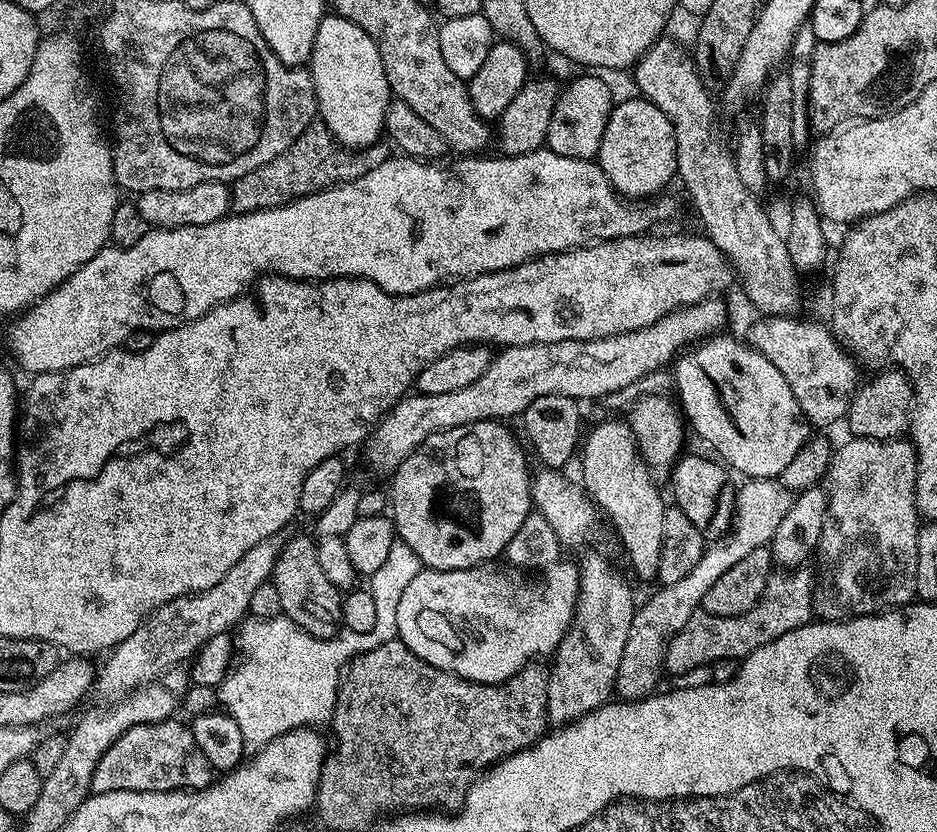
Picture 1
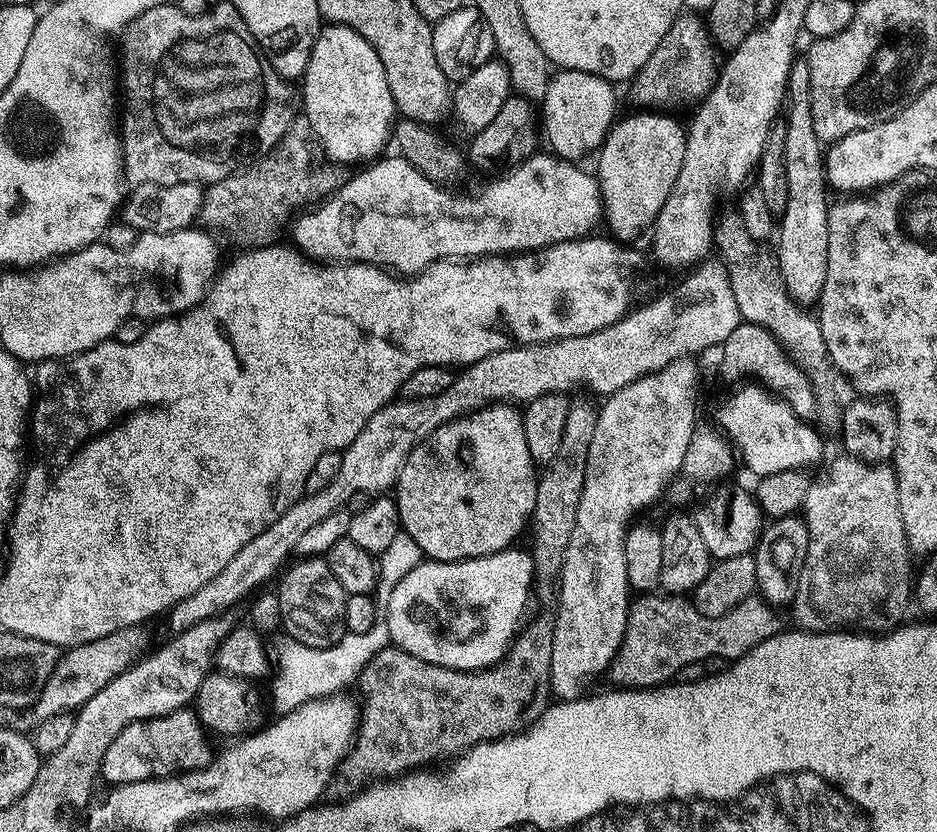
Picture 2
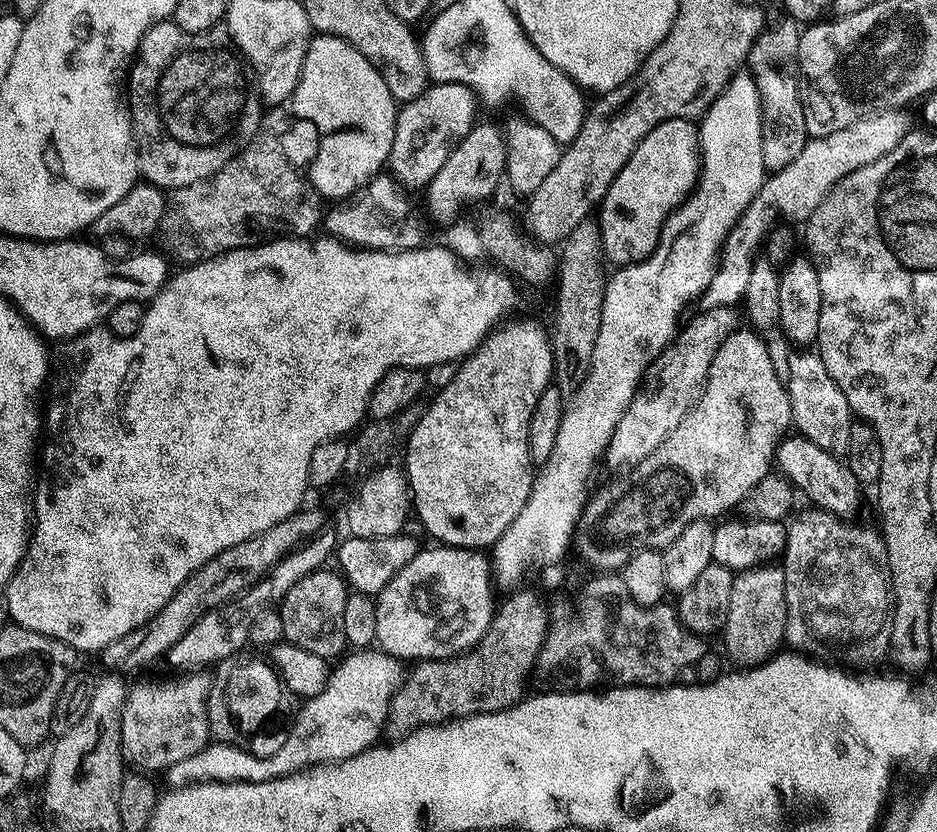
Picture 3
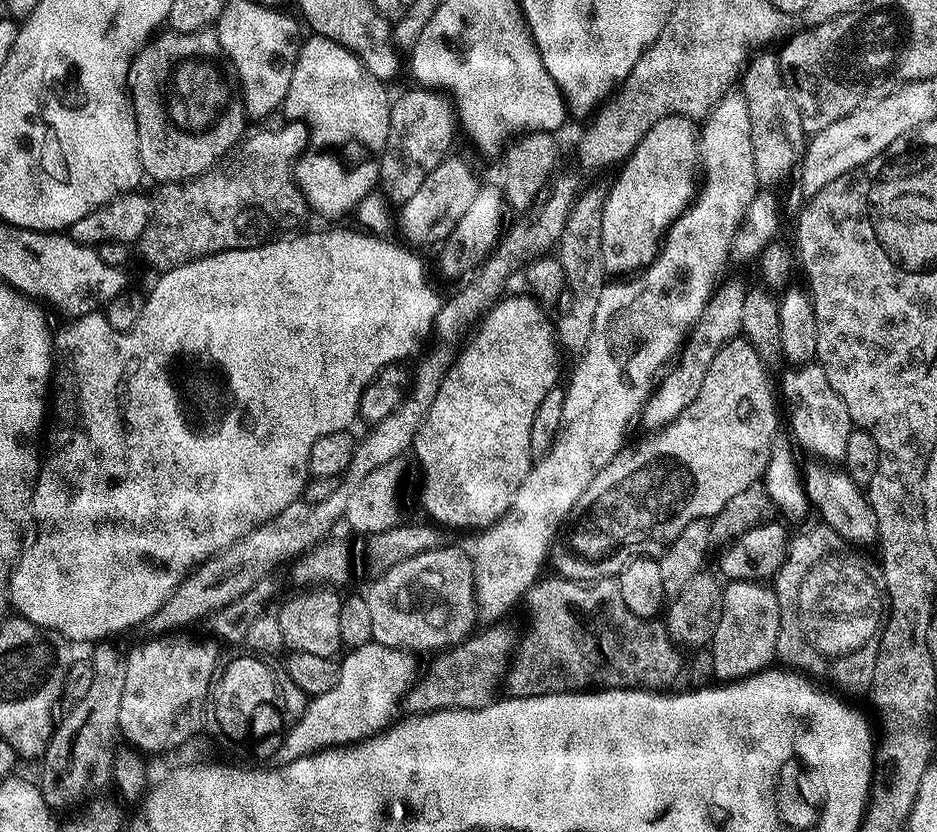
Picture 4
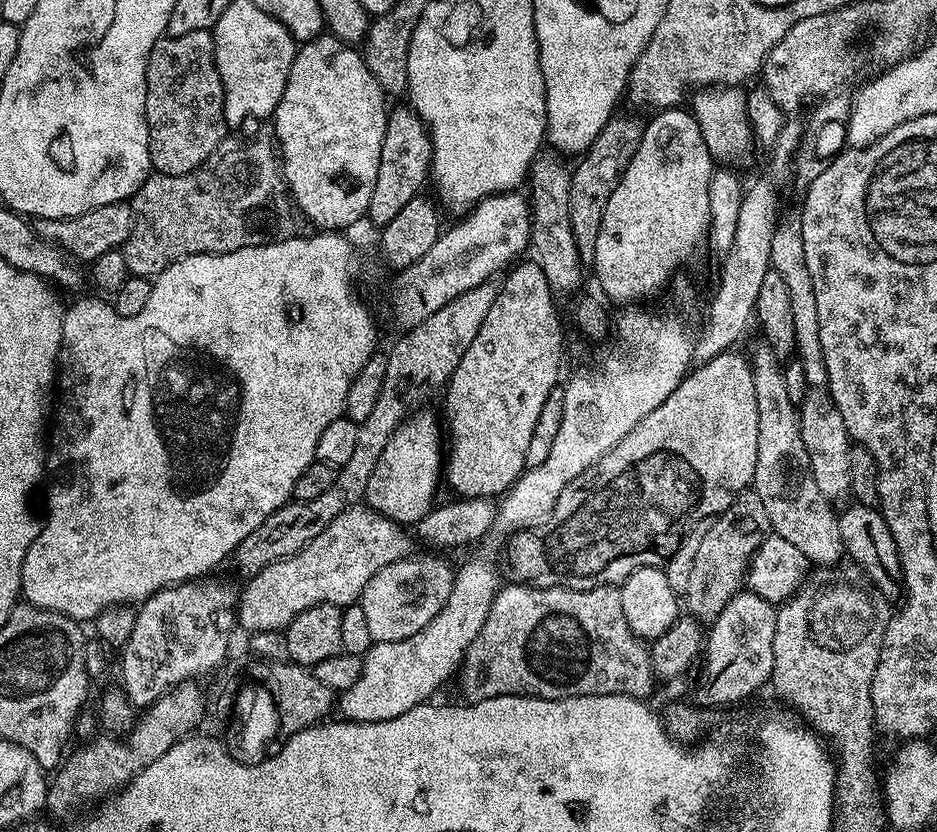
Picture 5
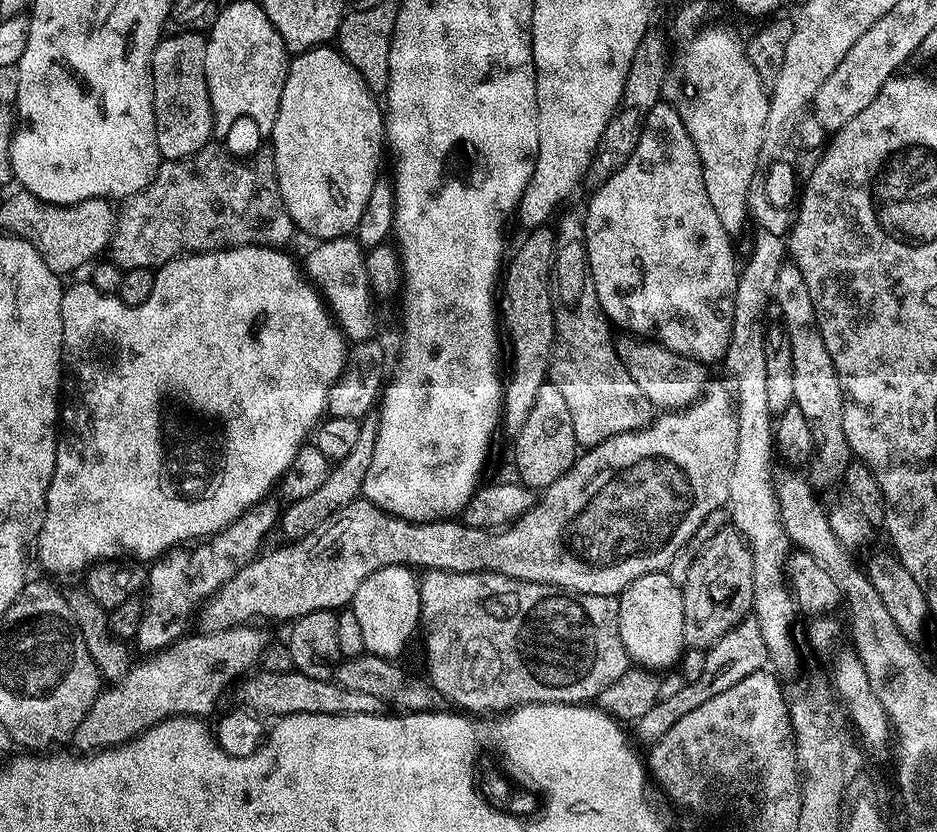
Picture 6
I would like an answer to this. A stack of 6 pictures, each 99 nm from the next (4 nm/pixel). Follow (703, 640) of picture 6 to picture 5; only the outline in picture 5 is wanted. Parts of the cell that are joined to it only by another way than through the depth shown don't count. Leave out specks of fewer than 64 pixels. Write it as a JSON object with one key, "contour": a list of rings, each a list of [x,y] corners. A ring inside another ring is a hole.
{"contour":[[[753,490],[741,492],[726,511],[712,520],[712,528],[706,530],[706,538],[702,538],[702,546],[698,546],[690,573],[690,586],[686,586],[682,594],[691,615],[701,622],[711,622],[718,618],[718,614],[722,614],[722,610],[726,610],[736,593],[745,587],[749,557],[754,550],[758,550],[769,532],[766,509],[762,499]],[[716,548],[724,556],[716,556]]]}

